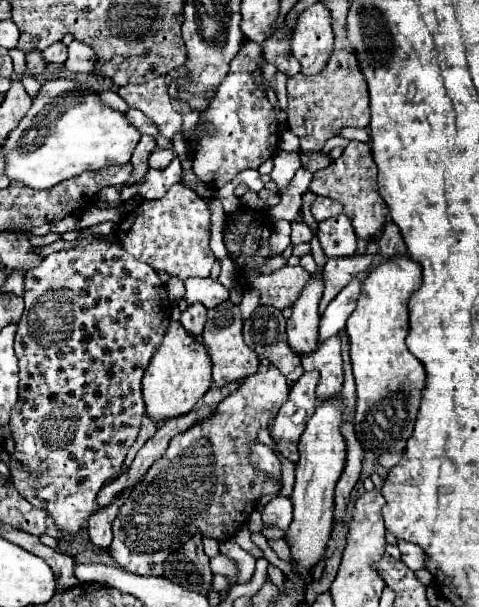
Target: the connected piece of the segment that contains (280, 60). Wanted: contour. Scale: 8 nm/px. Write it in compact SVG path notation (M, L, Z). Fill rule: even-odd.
M283 24L277 28L277 32L273 36L269 36L263 42L263 56L267 62L275 64L277 70L289 78L299 74L299 70L301 70L301 64L291 54L289 36L283 36Z

